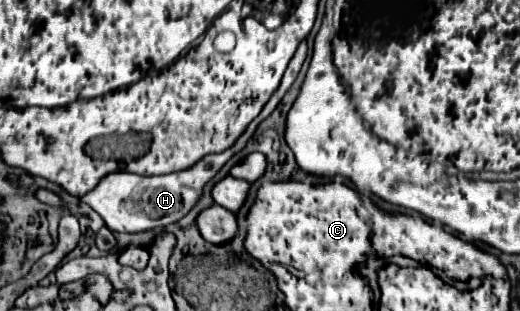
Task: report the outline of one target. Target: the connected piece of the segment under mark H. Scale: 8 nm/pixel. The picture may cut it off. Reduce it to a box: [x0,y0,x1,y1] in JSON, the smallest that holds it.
[82,41,306,233]

